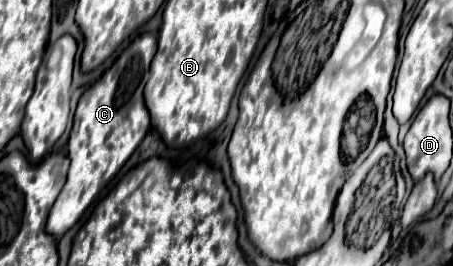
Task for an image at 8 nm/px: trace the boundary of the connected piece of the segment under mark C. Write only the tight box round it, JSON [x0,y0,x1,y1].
[47,33,157,239]

